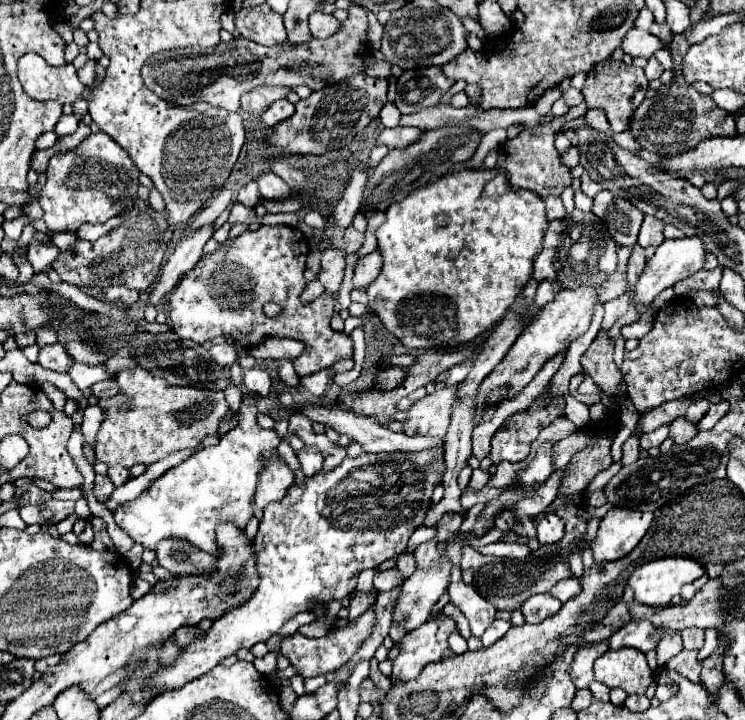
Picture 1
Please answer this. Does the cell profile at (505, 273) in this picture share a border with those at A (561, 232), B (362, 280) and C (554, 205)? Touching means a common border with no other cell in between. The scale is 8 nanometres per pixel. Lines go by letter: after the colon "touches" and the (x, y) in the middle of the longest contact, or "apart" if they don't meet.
A: touches (541, 248)
B: touches (380, 270)
C: touches (545, 210)

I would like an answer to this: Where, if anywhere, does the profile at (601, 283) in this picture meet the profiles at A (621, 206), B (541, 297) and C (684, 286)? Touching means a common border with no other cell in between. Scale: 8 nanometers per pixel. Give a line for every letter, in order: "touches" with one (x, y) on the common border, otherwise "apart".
A: touches (625, 245)
B: touches (550, 302)
C: apart

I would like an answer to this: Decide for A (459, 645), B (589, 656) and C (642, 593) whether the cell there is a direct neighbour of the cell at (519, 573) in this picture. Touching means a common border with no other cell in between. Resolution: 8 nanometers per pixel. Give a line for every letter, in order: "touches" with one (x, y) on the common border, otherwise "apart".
A: apart
B: apart
C: apart

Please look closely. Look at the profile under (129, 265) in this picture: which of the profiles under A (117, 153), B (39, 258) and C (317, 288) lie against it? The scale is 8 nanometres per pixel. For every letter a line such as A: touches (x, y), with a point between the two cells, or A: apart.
A: touches (129, 207)
B: touches (54, 260)
C: apart

